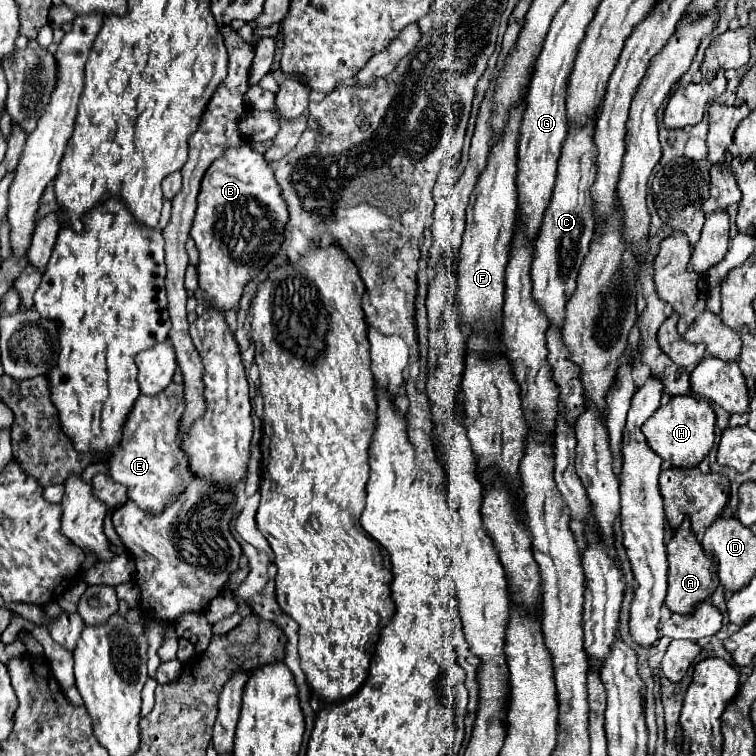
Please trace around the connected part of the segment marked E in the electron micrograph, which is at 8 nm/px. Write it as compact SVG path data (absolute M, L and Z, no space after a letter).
M183 384L167 386L157 398L139 396L123 428L123 440L109 460L111 478L127 488L127 498L151 516L161 514L193 482L189 460L179 448L179 422L185 410Z

